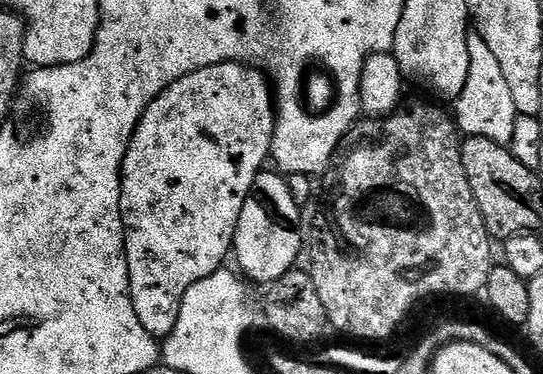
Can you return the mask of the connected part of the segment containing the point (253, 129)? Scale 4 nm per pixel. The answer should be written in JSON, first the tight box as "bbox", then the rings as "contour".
{"bbox":[120,64,276,338],"contour":[[[215,64],[202,70],[194,70],[194,74],[186,74],[186,78],[178,78],[142,114],[138,126],[132,132],[132,141],[128,144],[124,164],[120,167],[120,221],[124,224],[124,249],[130,270],[130,294],[134,302],[134,314],[138,314],[138,322],[146,329],[146,334],[157,338],[166,338],[178,322],[178,314],[182,306],[182,298],[186,298],[186,290],[194,286],[194,282],[202,282],[202,278],[210,278],[210,274],[221,271],[225,267],[224,259],[229,259],[235,242],[235,231],[242,208],[246,205],[247,195],[254,186],[255,178],[269,163],[272,150],[272,136],[276,133],[276,110],[274,107],[274,89],[265,73],[259,68],[246,64]]]}

